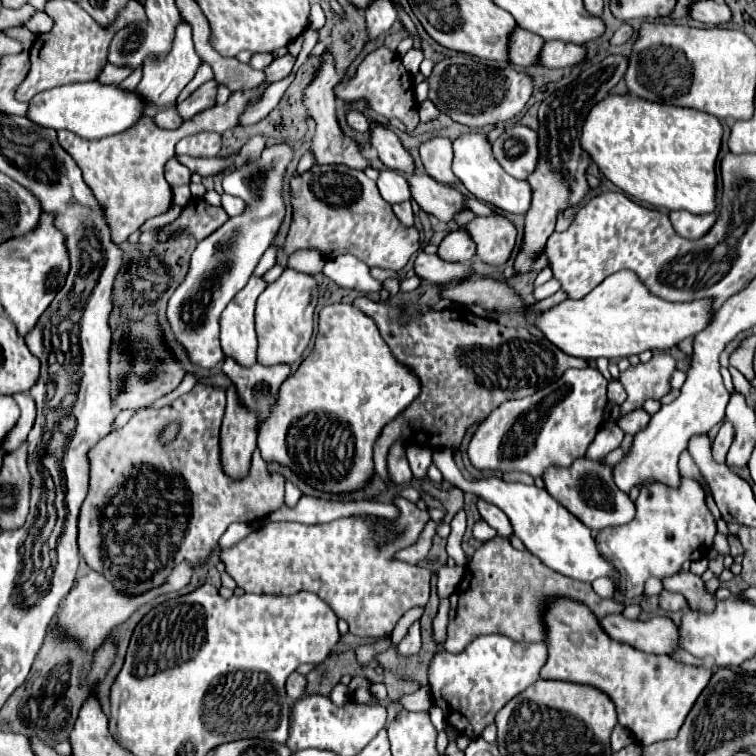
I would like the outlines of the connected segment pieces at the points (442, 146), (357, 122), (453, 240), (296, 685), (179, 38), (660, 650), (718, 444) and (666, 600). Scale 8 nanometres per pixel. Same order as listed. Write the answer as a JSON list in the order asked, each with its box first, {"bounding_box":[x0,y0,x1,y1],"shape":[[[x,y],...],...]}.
[{"bounding_box":[419,137,455,185],"shape":[[[433,137],[425,143],[421,143],[421,147],[419,147],[421,161],[423,161],[427,173],[445,185],[455,183],[455,175],[451,171],[451,163],[453,163],[453,147],[451,145],[453,143],[447,137]]]},{"bounding_box":[347,111,369,131],"shape":[[[349,111],[347,113],[347,123],[355,129],[355,131],[367,131],[367,127],[369,127],[369,121],[367,121],[367,117],[363,115],[363,113],[359,113],[359,111]]]},{"bounding_box":[439,229,475,263],"shape":[[[467,229],[449,233],[439,245],[439,257],[451,263],[469,263],[475,257],[475,243]]]},{"bounding_box":[287,673,307,699],"shape":[[[291,673],[287,679],[287,695],[291,699],[299,699],[307,691],[307,677],[301,673]]]},{"bounding_box":[137,21,201,105],"shape":[[[179,21],[177,29],[175,29],[173,43],[171,43],[171,51],[161,59],[159,57],[145,59],[143,79],[137,85],[137,91],[141,91],[141,95],[145,95],[145,99],[149,99],[149,105],[167,105],[167,103],[171,103],[179,97],[183,87],[193,79],[199,65],[201,65],[201,59],[195,53],[195,47],[193,47],[191,25],[185,23],[185,21]]]},{"bounding_box":[599,615,681,655],"shape":[[[607,615],[599,619],[611,639],[633,645],[639,651],[653,655],[673,655],[681,651],[679,625],[669,617],[653,617],[647,621],[631,621],[623,615]]]},{"bounding_box":[711,421,735,463],"shape":[[[725,421],[725,423],[721,425],[721,429],[719,429],[719,433],[717,433],[713,445],[711,445],[711,447],[713,447],[713,459],[715,459],[717,463],[725,463],[725,455],[727,455],[729,447],[731,447],[733,435],[735,435],[733,425],[731,425],[729,421]]]},{"bounding_box":[659,591,687,611],"shape":[[[661,591],[661,599],[659,599],[659,605],[663,611],[681,611],[681,609],[687,609],[687,599],[679,593],[671,593],[671,591]]]}]

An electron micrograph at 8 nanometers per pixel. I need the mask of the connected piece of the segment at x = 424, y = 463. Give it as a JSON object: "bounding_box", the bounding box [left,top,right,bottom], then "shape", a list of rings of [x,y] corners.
{"bounding_box":[407,445,431,479],"shape":[[[411,445],[407,447],[407,459],[409,459],[413,475],[417,479],[425,479],[427,467],[431,465],[431,449],[421,447],[421,445]]]}

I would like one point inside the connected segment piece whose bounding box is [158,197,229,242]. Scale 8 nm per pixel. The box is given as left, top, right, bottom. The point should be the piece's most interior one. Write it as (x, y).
(200, 219)

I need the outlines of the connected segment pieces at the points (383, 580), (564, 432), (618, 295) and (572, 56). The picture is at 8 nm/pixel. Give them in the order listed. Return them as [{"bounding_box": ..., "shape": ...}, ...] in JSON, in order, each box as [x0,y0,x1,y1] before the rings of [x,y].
[{"bounding_box":[221,497,431,637],"shape":[[[397,497],[395,505],[401,509],[401,515],[395,521],[383,519],[381,523],[387,527],[395,527],[401,535],[393,539],[391,543],[377,547],[371,535],[371,523],[357,521],[357,519],[337,519],[331,523],[321,525],[301,525],[301,523],[267,523],[259,531],[253,531],[247,535],[239,545],[221,551],[221,561],[227,567],[227,573],[235,579],[235,583],[245,593],[281,593],[281,595],[293,595],[297,591],[311,591],[317,593],[325,603],[333,607],[333,611],[339,615],[339,619],[345,619],[349,623],[349,631],[357,637],[385,637],[391,635],[395,623],[403,617],[405,611],[409,611],[415,605],[427,605],[429,599],[429,577],[431,571],[409,565],[409,563],[397,563],[393,559],[393,553],[415,543],[419,537],[423,525],[429,521],[427,511],[417,509],[415,503],[407,501],[405,497]]]},{"bounding_box":[469,367,607,477],"shape":[[[593,367],[587,369],[567,369],[561,379],[549,387],[529,395],[525,399],[505,401],[499,405],[485,423],[481,423],[469,443],[469,459],[477,469],[501,469],[505,471],[525,471],[533,477],[541,477],[549,465],[569,467],[577,457],[585,455],[589,443],[595,439],[603,427],[603,413],[607,407],[607,379]]]},{"bounding_box":[535,269,713,359],"shape":[[[623,269],[609,275],[599,287],[579,301],[567,299],[557,307],[535,317],[545,337],[561,347],[567,355],[583,359],[619,359],[639,355],[643,351],[669,351],[685,337],[701,333],[713,319],[713,299],[697,299],[689,303],[665,301],[641,283],[633,271]]]},{"bounding_box":[541,41,587,69],"shape":[[[547,41],[541,51],[541,65],[549,67],[549,69],[565,69],[565,67],[573,67],[573,65],[585,61],[585,57],[587,57],[587,49],[581,45]]]}]

